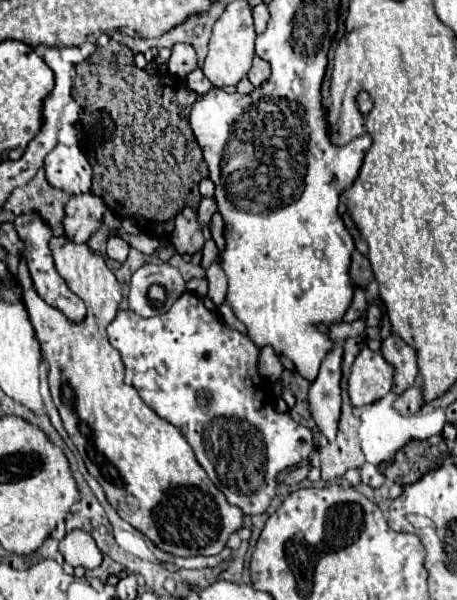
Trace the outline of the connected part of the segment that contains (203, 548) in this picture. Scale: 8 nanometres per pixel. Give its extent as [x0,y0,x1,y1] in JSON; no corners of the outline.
[17,235,243,557]

